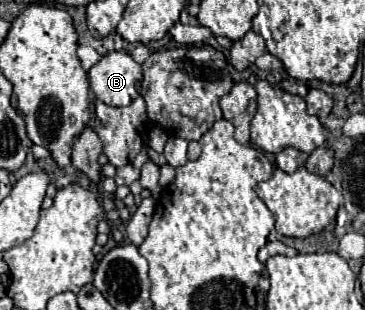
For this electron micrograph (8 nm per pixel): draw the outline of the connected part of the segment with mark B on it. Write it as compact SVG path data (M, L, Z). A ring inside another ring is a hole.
M111 51L101 57L87 73L95 97L107 105L129 105L139 97L143 71L141 65L125 51Z

